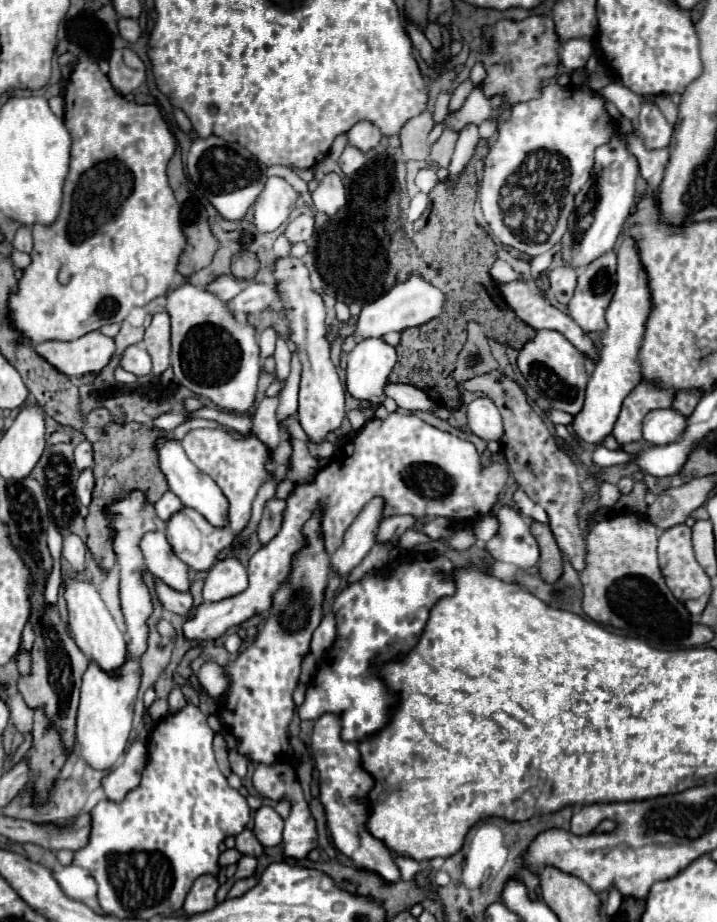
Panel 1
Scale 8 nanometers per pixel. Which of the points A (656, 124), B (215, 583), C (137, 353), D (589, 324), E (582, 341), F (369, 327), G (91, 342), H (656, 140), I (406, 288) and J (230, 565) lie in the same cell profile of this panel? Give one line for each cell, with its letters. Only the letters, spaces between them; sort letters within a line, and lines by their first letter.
A H
B J
C
D
E
F I
G

